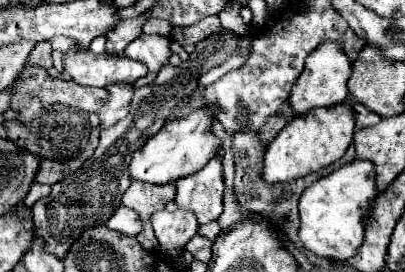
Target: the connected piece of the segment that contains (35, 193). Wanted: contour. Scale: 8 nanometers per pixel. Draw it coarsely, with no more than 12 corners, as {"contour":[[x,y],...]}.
{"contour":[[33,183],[25,195],[25,205],[31,207],[41,197],[49,195],[51,187]]}

